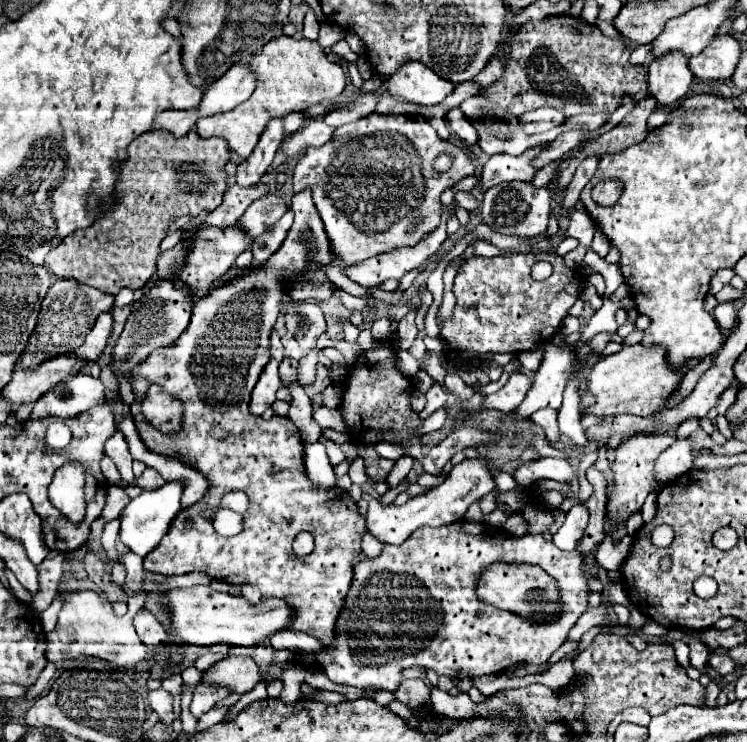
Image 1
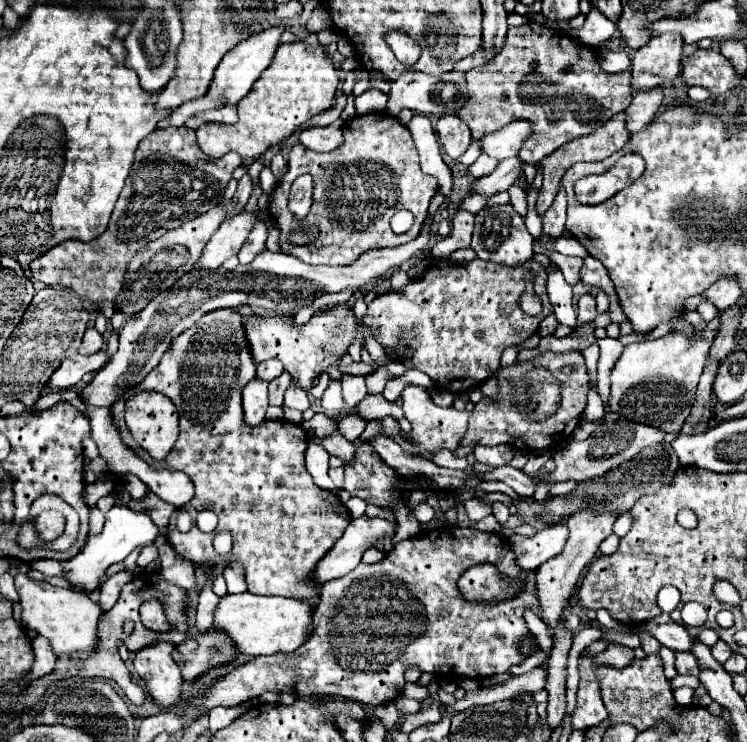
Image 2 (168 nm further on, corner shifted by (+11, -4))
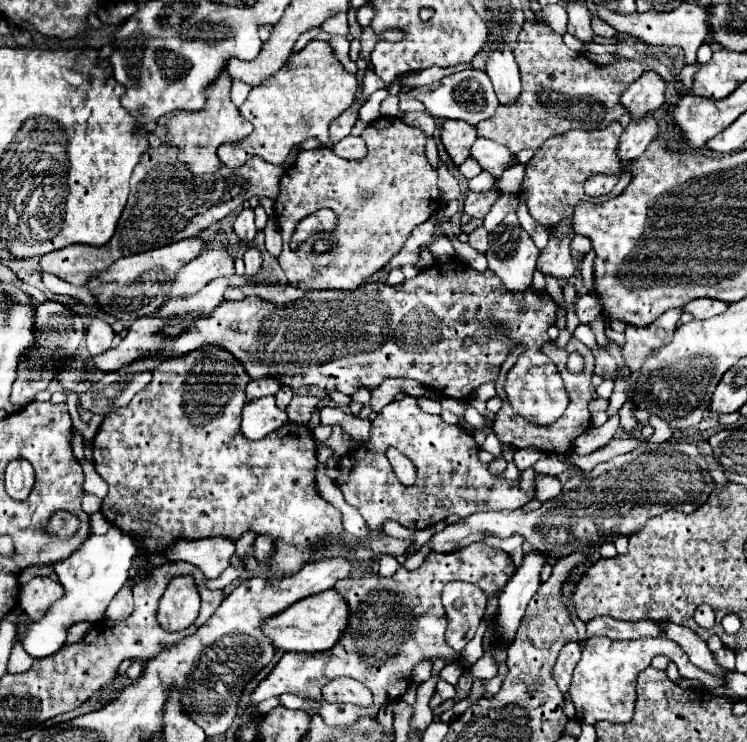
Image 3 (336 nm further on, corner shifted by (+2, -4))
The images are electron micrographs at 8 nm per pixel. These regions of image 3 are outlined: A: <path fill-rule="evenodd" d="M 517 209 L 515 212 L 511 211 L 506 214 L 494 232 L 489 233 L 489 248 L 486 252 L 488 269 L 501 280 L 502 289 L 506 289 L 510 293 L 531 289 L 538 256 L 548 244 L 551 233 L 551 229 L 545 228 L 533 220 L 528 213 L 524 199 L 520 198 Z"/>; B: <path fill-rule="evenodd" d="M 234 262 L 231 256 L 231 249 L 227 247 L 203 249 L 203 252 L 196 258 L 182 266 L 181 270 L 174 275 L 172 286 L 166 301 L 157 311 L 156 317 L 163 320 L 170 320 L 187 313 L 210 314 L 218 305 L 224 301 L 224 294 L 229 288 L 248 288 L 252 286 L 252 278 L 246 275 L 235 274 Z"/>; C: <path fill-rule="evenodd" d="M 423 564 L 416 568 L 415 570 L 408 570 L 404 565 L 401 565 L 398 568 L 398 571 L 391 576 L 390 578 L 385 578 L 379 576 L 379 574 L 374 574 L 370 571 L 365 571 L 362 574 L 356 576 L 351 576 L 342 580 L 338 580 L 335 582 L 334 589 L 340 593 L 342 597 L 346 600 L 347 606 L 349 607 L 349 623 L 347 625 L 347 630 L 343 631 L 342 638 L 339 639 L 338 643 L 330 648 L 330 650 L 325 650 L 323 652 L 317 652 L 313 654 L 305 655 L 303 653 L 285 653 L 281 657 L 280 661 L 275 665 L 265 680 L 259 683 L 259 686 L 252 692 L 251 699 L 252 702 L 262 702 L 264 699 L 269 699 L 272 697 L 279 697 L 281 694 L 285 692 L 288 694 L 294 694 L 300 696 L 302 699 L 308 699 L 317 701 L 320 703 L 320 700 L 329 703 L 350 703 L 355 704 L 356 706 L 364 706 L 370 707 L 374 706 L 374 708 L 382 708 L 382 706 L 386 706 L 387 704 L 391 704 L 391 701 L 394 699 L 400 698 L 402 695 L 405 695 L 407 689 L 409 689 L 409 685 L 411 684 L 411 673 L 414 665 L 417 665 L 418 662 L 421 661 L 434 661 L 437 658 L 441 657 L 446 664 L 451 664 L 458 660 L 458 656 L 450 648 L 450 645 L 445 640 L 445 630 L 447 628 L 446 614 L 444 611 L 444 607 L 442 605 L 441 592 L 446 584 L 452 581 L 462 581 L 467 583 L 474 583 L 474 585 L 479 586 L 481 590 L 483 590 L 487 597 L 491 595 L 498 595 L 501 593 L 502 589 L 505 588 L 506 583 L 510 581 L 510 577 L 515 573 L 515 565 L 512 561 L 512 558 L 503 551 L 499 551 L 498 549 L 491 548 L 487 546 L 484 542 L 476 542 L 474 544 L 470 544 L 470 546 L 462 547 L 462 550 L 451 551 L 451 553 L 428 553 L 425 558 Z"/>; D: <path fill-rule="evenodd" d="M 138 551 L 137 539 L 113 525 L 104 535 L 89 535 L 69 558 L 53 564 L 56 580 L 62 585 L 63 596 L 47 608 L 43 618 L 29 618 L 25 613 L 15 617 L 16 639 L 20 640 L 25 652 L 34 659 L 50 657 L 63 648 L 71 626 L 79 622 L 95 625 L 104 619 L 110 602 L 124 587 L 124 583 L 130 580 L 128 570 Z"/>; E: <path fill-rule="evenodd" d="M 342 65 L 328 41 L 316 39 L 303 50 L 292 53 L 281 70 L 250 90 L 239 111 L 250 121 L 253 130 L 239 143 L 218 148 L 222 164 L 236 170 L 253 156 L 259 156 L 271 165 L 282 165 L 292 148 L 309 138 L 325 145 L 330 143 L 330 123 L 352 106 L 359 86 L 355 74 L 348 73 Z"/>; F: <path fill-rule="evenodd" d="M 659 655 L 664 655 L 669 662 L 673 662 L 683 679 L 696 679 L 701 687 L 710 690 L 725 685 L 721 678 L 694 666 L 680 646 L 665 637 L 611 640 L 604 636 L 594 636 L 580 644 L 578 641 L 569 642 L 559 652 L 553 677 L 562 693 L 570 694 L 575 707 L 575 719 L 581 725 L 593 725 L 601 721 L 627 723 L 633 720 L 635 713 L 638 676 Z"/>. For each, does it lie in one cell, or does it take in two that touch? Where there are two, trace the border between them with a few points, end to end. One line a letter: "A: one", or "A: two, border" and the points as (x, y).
A: two, border (517, 211), (519, 224), (540, 250)
B: two, border (234, 274), (215, 277), (196, 293), (166, 301)
C: two, border (323, 699), (321, 689), (332, 678), (348, 676), (358, 679), (369, 690), (372, 705)
D: one
E: one
F: two, border (581, 643), (581, 654), (572, 670), (569, 693)

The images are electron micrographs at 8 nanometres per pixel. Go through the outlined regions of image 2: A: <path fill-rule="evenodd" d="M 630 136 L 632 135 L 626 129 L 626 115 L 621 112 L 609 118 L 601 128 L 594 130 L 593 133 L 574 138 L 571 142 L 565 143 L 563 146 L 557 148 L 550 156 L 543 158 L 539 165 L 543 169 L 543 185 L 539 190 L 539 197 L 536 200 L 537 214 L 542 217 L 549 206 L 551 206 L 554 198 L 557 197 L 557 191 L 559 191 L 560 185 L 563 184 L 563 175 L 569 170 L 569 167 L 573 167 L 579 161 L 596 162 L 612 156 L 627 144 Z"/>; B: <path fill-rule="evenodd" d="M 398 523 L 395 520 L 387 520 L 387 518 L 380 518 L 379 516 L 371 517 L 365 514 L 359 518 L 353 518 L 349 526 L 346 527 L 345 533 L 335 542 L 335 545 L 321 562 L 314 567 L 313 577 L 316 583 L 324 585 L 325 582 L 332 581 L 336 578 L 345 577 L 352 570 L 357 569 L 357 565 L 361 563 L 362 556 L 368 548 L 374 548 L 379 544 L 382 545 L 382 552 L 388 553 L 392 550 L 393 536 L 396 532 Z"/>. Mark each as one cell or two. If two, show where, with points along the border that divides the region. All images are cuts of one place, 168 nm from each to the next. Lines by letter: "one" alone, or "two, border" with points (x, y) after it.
A: one
B: one

